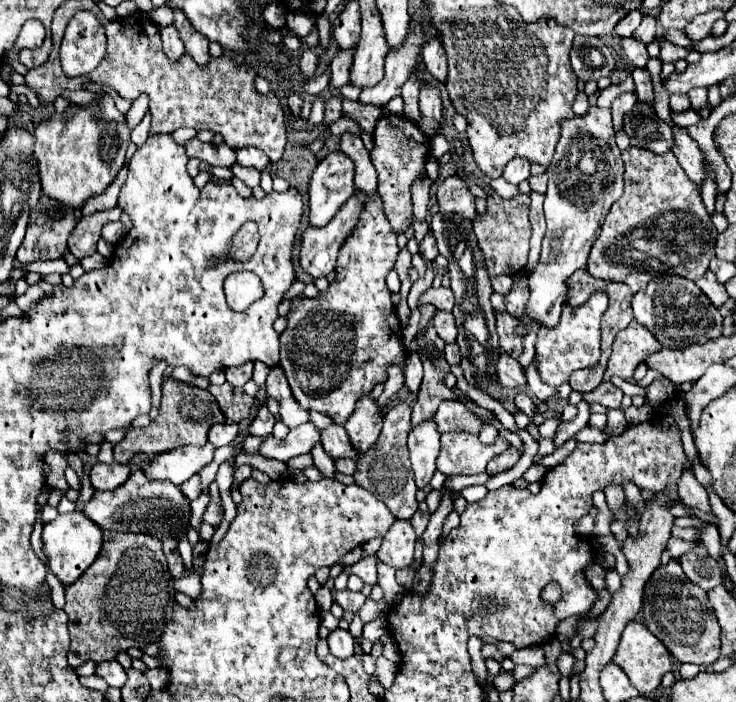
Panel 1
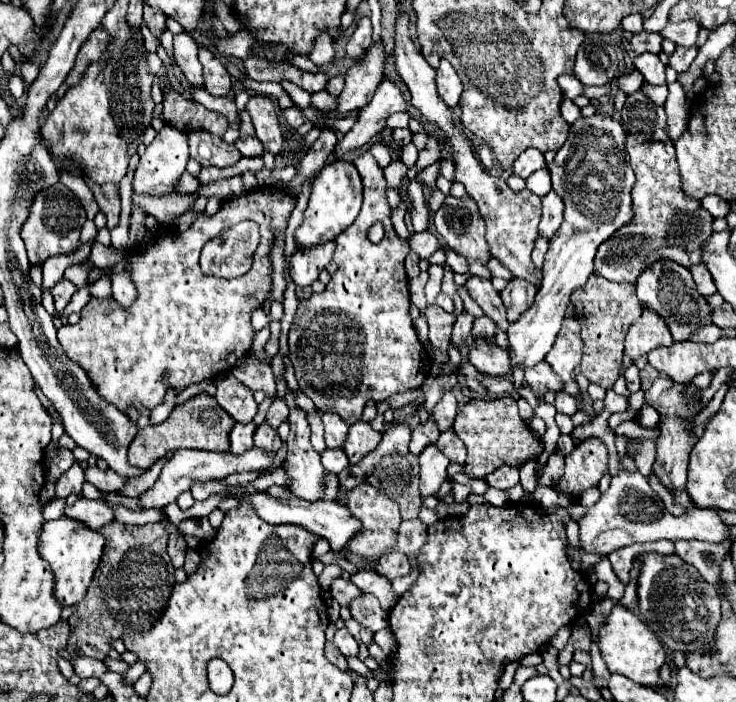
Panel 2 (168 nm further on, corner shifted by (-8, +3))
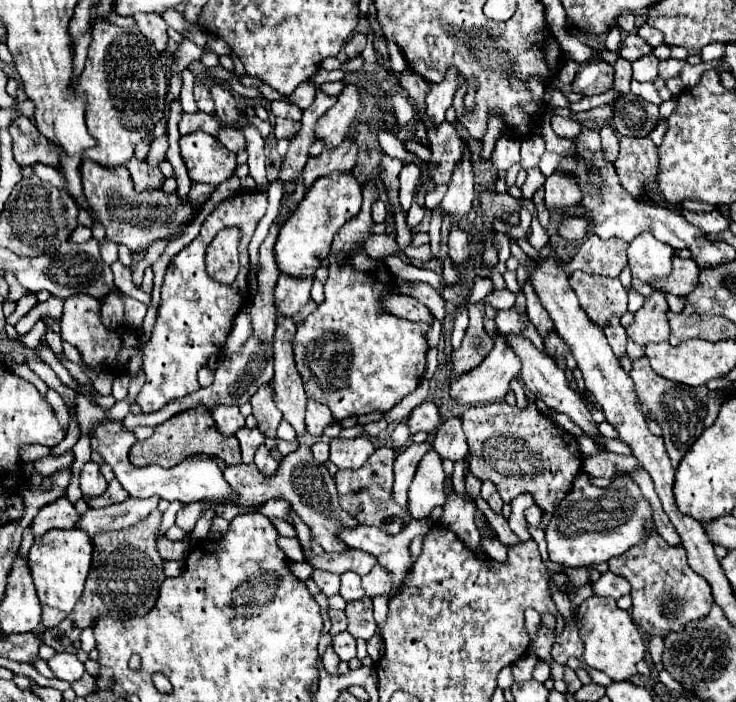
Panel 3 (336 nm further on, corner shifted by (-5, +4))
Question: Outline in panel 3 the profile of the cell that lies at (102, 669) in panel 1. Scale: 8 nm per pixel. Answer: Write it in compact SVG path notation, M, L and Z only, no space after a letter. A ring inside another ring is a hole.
M56 652L48 660L48 666L54 672L54 678L66 680L70 684L76 682L76 680L80 680L80 676L86 672L84 664L76 658L76 654L68 654L68 652Z

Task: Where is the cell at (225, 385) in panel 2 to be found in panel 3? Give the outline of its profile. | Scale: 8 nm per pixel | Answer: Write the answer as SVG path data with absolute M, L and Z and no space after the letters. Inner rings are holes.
M220 406L212 412L212 418L216 422L216 428L224 434L224 436L232 436L236 434L236 430L244 428L244 416L240 414L238 406Z

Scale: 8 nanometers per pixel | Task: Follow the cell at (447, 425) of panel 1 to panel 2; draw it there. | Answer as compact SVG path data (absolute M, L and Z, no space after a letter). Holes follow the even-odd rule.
M445 393L441 397L441 401L435 405L433 417L435 417L435 421L437 421L437 425L439 425L441 431L453 427L453 421L457 417L457 409L459 409L459 403L457 403L457 399L455 399L453 393Z

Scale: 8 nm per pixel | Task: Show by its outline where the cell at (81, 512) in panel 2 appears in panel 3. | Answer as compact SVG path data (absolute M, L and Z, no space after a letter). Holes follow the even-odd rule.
M58 498L56 502L40 508L40 512L32 520L30 528L32 528L32 534L38 538L54 528L60 528L60 530L74 528L76 522L78 522L78 512L76 512L74 504L68 498Z

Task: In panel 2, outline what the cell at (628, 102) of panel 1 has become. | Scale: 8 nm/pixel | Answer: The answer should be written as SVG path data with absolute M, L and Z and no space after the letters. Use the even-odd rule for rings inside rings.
M643 85L641 87L641 93L653 101L656 105L664 106L667 99L667 85L661 85L661 87L653 87L653 85Z

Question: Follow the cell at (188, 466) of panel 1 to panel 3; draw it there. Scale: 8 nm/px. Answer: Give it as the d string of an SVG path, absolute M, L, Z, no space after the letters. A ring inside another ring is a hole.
M114 478L114 480L108 484L108 488L106 488L104 494L94 496L94 498L90 498L90 496L82 496L82 498L86 500L86 504L88 504L90 508L102 508L102 506L108 506L108 504L118 504L118 502L128 500L128 492L124 492L122 484Z

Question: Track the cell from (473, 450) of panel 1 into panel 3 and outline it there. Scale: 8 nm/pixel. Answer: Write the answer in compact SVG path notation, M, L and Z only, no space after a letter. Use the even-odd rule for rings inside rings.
M528 398L528 406L526 408L518 408L518 406L510 406L504 400L496 400L492 404L484 404L484 406L472 406L462 414L462 422L464 422L464 434L468 438L468 448L470 448L470 472L478 478L478 480L490 480L492 484L496 484L500 498L504 502L512 502L518 494L530 494L536 502L536 506L544 512L550 514L560 500L572 490L574 478L578 476L580 468L582 468L582 452L578 448L576 438L558 428L554 424L554 420L550 420L546 414L538 412L534 400Z

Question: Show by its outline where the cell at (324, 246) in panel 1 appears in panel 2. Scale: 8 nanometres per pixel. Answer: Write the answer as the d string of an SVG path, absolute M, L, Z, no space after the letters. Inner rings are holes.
M327 241L325 245L315 245L311 249L297 249L291 259L291 279L301 287L311 285L331 263L333 253L335 241Z

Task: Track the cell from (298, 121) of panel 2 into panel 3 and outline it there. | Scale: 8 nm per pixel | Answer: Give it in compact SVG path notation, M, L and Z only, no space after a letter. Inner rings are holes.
M276 118L274 120L274 136L276 136L276 140L280 140L280 138L290 140L292 136L296 136L296 132L300 132L300 122L286 120L286 118Z

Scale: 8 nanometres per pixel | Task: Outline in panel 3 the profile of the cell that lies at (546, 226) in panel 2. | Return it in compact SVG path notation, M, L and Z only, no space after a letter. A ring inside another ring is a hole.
M556 172L546 180L544 188L546 188L546 208L548 210L564 210L580 202L578 178L574 178L572 174Z

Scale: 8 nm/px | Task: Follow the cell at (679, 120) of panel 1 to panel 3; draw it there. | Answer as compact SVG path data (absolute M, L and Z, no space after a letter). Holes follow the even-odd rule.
M654 54L642 56L636 62L632 62L632 70L634 70L634 80L652 82L658 78L658 60L654 58Z

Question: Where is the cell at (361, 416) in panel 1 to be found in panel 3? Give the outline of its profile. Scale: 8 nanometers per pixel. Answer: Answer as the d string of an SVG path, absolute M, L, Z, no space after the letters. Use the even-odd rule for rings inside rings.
M358 436L352 440L334 438L330 444L330 462L338 466L338 470L358 470L372 452L374 444L366 436Z

